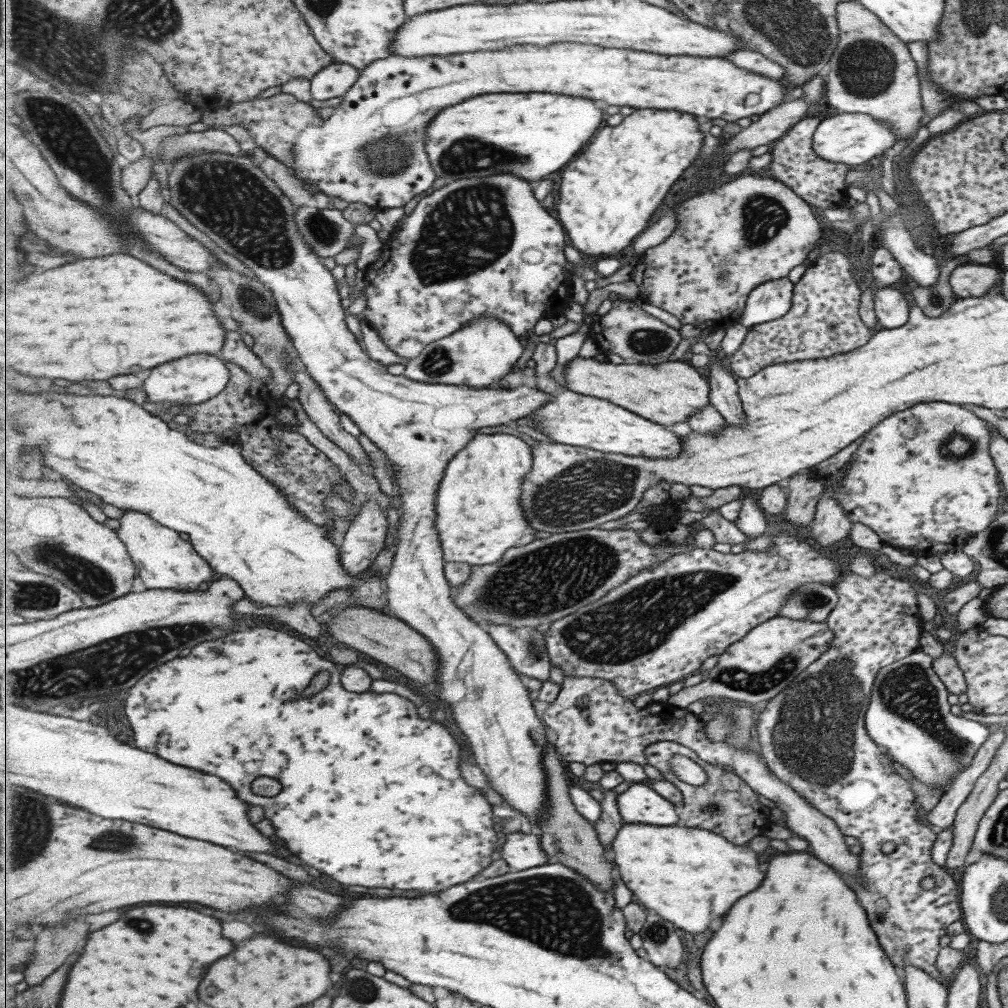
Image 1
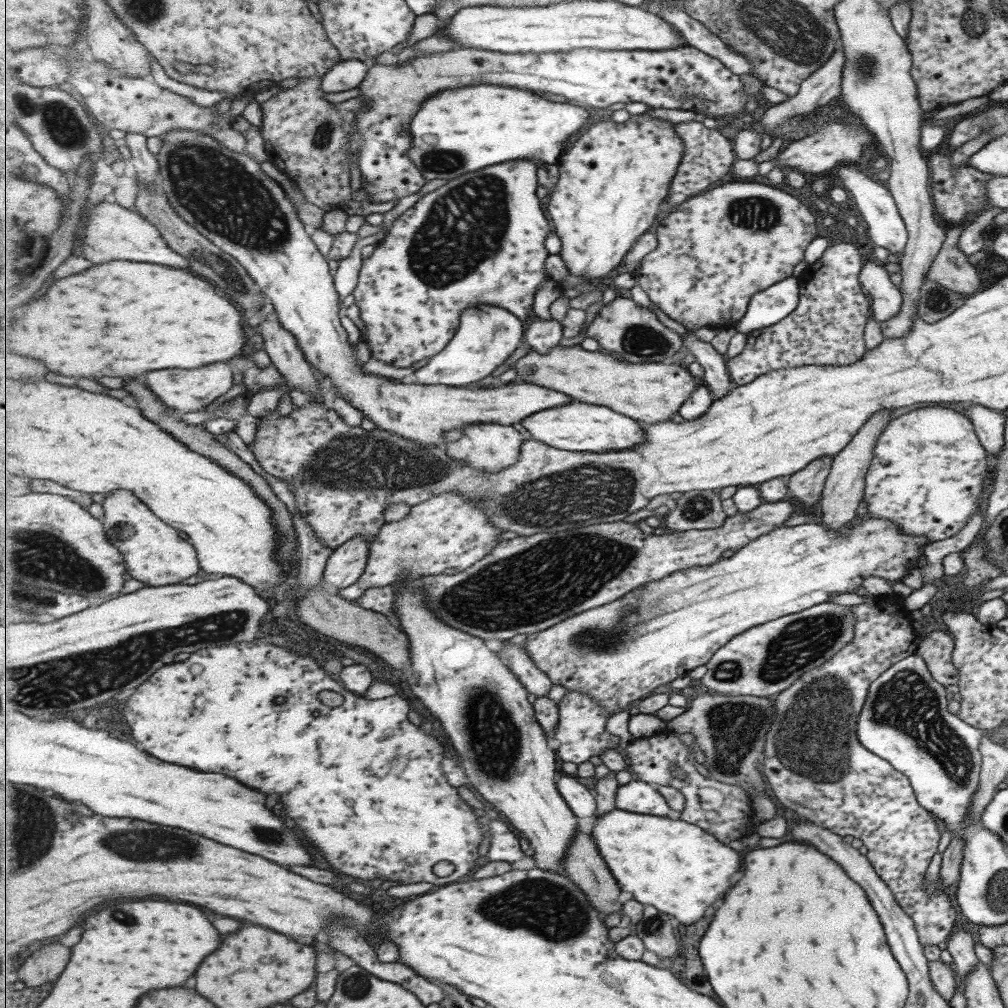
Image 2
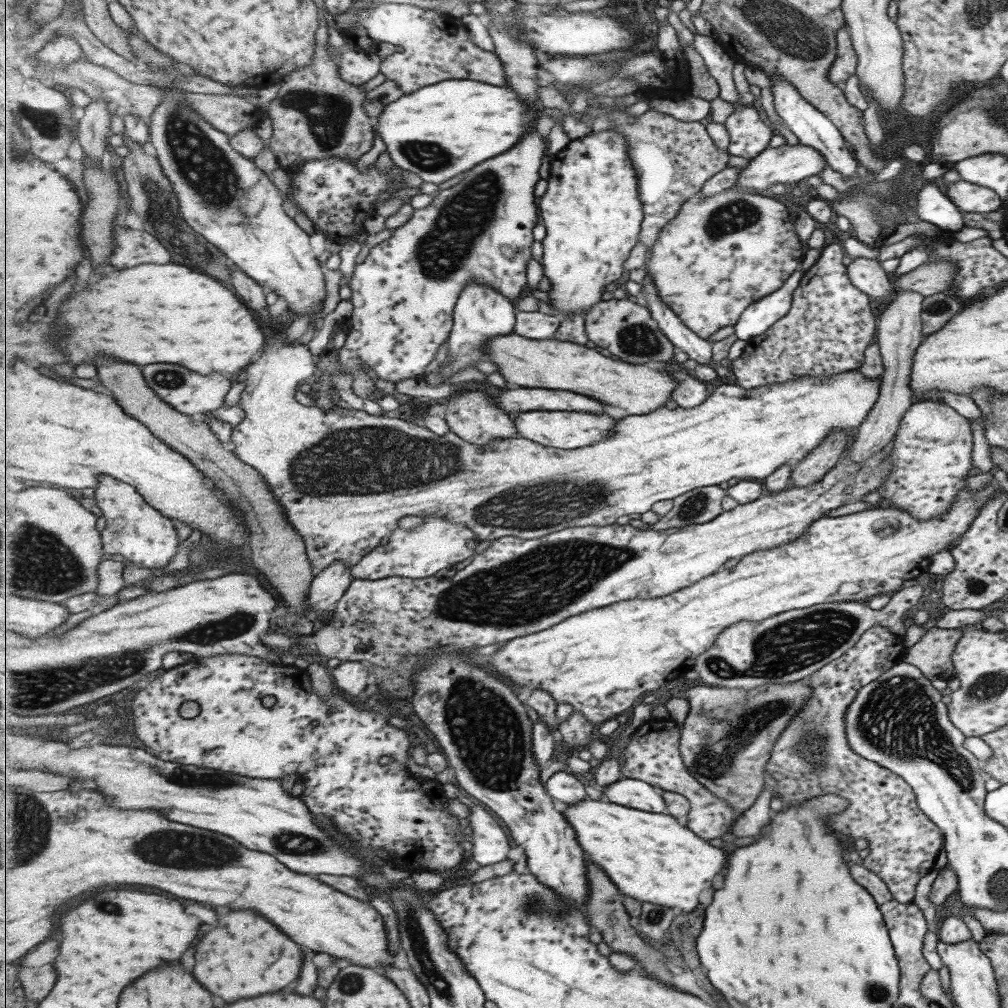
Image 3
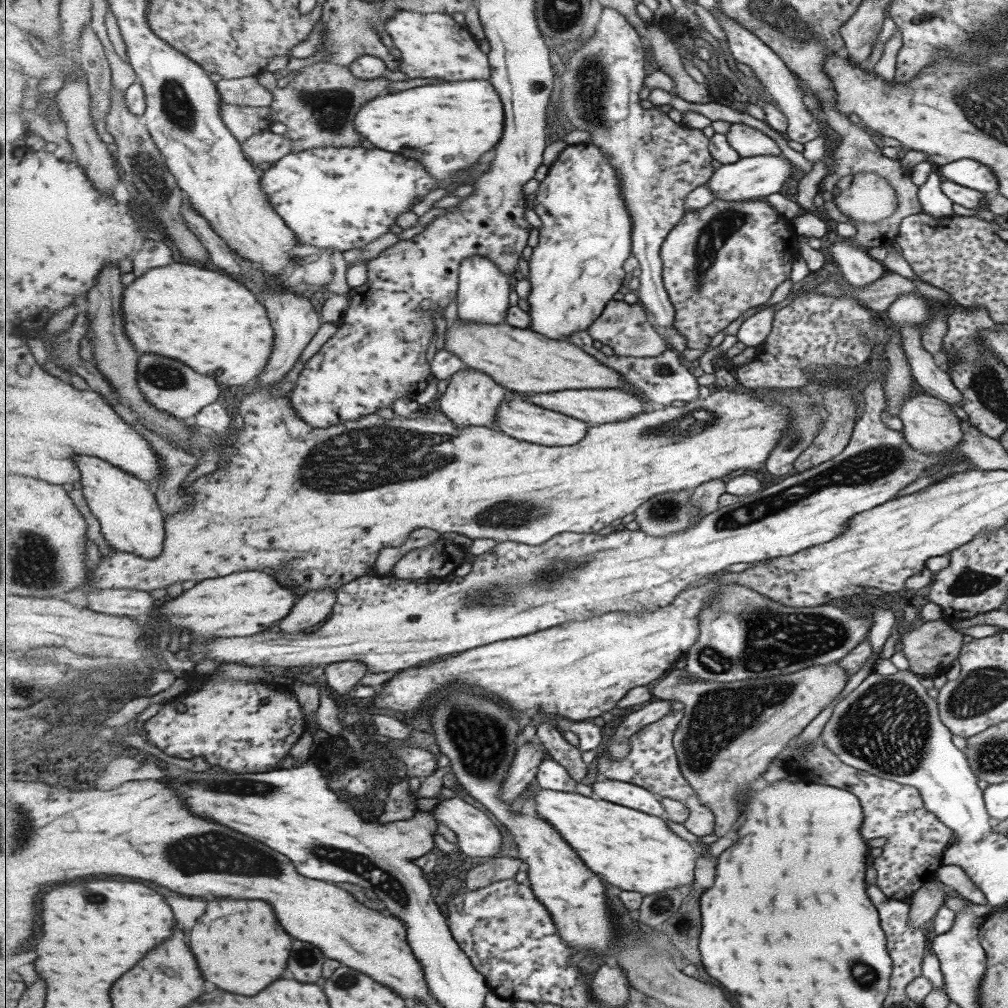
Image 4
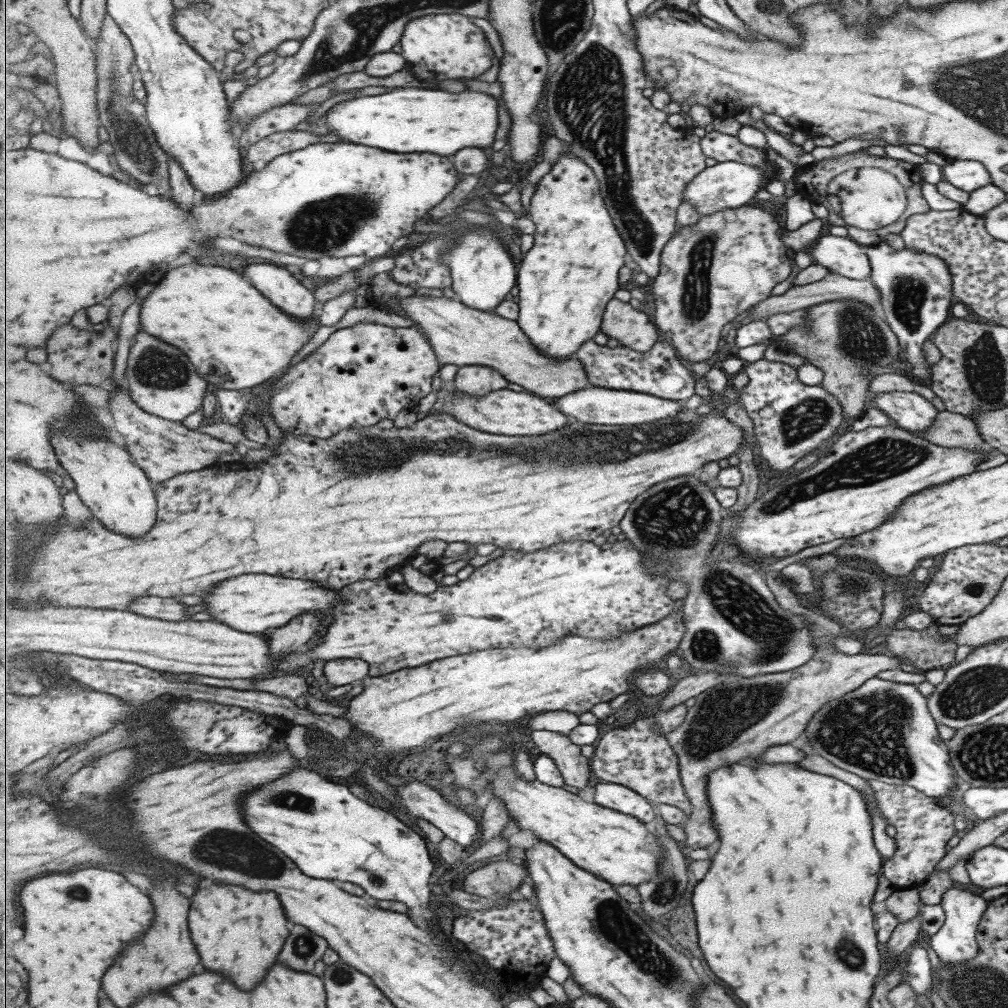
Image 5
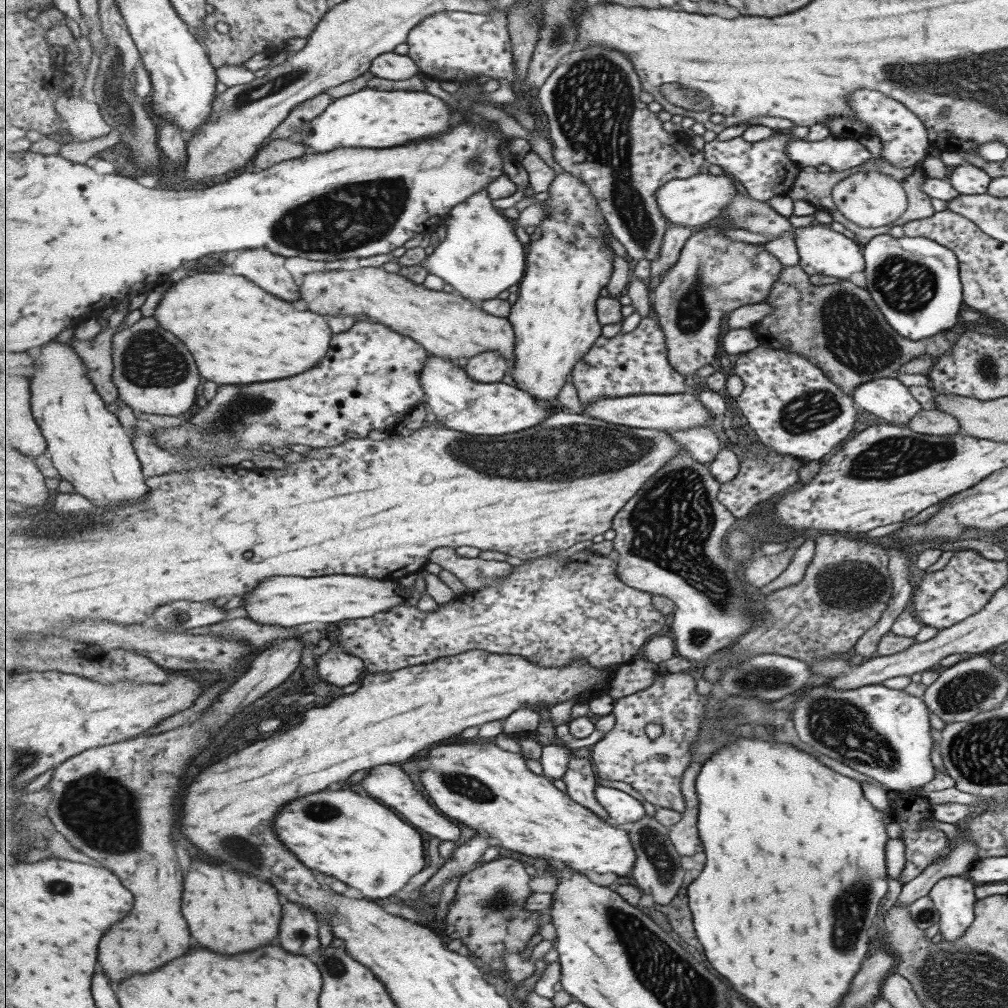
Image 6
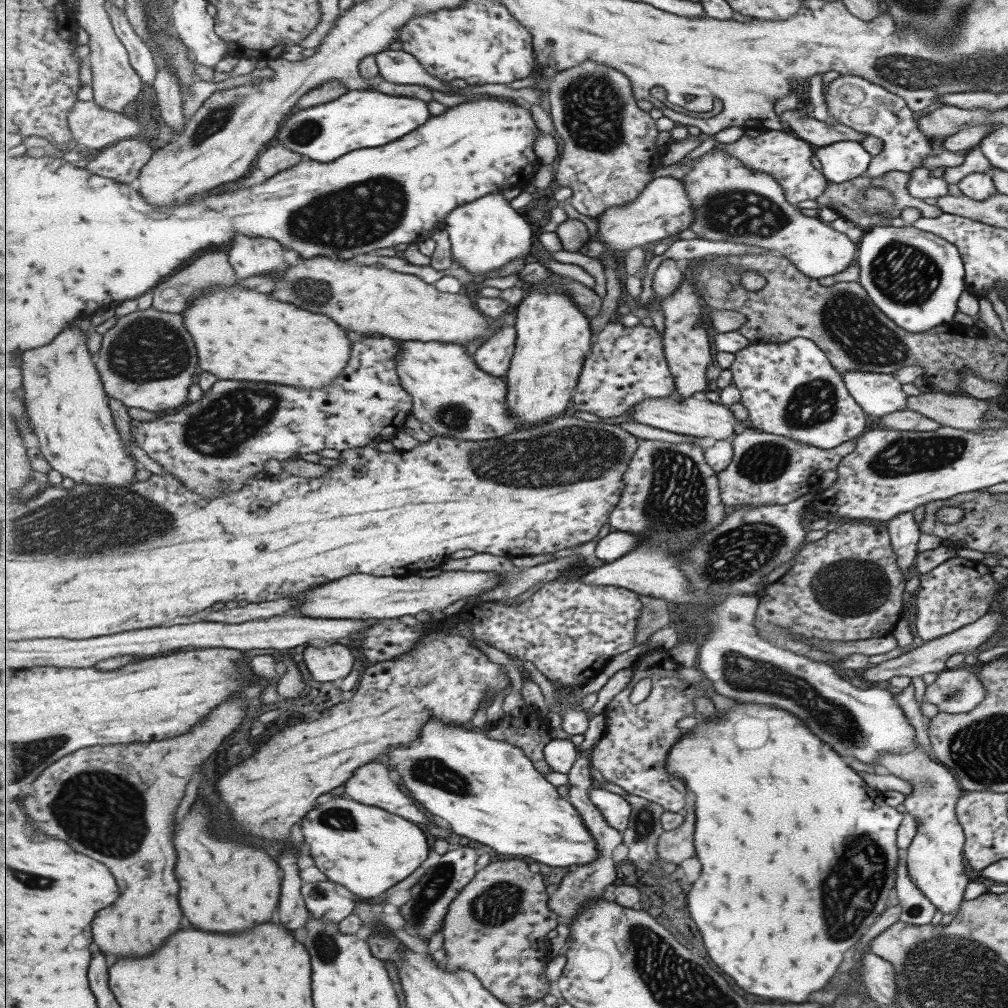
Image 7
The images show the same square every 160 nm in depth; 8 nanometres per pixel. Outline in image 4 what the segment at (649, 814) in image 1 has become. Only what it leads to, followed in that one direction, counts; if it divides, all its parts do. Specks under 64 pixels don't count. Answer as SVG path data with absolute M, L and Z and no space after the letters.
M605 779L595 782L591 787L596 798L651 813L651 816L664 817L666 814L661 798L650 789L643 788L642 785Z

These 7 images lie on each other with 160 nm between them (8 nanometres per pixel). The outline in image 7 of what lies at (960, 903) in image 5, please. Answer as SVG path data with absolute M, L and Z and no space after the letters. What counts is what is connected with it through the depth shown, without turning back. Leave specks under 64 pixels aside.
M917 742L914 749L902 755L883 753L878 756L876 762L879 763L880 771L888 775L897 777L910 784L910 791L904 795L904 800L900 809L910 814L914 820L918 820L914 837L905 850L904 862L907 876L913 881L913 884L922 892L922 894L933 904L935 910L941 914L959 914L959 903L963 900L963 890L969 882L967 876L963 874L962 848L964 845L964 834L962 826L957 822L955 816L955 803L963 793L958 786L958 782L942 764L939 764L933 758L927 756L922 750L922 746Z

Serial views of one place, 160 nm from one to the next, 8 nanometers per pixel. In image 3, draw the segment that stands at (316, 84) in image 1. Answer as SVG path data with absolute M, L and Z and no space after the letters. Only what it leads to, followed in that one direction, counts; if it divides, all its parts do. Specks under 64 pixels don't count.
M360 49L357 51L344 50L339 63L343 80L351 84L365 84L382 72L382 61L377 53L367 54Z

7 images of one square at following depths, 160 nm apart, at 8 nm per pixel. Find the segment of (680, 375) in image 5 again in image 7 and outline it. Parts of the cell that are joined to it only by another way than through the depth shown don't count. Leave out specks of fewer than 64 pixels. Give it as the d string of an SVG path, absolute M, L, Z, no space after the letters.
M609 322L594 341L594 347L584 364L579 384L575 387L572 404L576 410L590 412L601 418L617 418L623 414L630 414L634 406L648 398L665 398L676 393L677 385L666 357L664 335L659 334L653 326L643 326L639 323L629 327L619 322Z

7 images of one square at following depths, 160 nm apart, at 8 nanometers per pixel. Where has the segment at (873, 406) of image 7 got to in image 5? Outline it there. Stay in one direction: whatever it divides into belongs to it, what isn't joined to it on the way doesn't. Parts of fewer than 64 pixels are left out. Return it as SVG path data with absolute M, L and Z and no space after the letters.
M882 392L874 396L875 408L886 414L892 424L903 431L921 436L931 428L938 410L917 393Z

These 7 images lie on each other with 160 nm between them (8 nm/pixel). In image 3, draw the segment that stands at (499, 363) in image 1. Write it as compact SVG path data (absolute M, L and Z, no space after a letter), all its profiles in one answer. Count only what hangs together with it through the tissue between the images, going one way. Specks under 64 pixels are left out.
M469 284L459 298L454 312L454 327L448 340L449 358L452 360L448 367L439 367L439 373L444 376L453 376L455 372L473 366L473 362L487 360L486 348L495 337L515 333L518 310L515 303L501 292L487 286L487 284Z

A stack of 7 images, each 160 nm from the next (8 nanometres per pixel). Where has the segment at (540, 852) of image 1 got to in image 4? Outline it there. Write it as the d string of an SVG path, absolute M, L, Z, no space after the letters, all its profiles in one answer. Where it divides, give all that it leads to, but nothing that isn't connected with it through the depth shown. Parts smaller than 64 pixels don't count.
M461 797L441 799L431 811L439 823L456 833L459 851L465 855L486 861L501 850L501 830L485 812Z

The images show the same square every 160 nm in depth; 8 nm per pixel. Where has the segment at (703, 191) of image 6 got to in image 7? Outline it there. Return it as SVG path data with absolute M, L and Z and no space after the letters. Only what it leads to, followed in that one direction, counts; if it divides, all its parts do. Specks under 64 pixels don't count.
M663 177L653 180L646 191L633 203L625 203L623 207L608 208L598 217L598 238L589 239L578 251L591 258L599 258L606 249L631 250L642 247L655 240L675 237L680 232L690 229L695 224L693 200L687 193L687 185L677 178Z

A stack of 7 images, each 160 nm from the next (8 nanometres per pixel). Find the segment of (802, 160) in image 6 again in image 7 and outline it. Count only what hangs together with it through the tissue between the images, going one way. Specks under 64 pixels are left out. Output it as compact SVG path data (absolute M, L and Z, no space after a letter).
M851 140L813 147L812 155L818 158L821 174L831 183L843 183L861 176L873 159L861 143Z

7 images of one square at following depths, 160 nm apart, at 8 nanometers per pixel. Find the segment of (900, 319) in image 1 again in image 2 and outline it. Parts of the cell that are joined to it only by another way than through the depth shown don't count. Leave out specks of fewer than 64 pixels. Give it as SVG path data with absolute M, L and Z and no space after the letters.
M865 262L858 272L858 283L869 295L871 317L881 322L898 314L903 299L882 264Z

